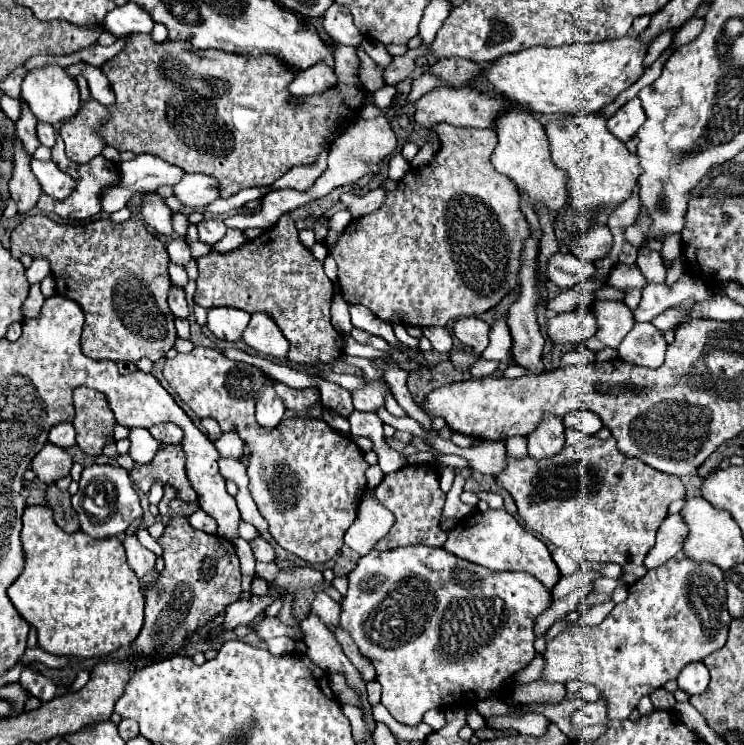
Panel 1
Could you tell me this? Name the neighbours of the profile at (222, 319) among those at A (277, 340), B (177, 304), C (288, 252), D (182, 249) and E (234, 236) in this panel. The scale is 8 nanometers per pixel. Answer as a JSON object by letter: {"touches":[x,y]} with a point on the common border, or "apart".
{"A":{"touches":[245,328]},"B":"apart","C":{"touches":[231,307]},"D":"apart","E":"apart"}

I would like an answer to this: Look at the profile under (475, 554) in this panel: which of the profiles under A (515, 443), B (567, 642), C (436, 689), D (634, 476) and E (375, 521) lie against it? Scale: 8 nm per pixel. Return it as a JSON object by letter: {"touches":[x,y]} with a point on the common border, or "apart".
{"A":"apart","B":"apart","C":{"touches":[496,570]},"D":{"touches":[530,530]},"E":"apart"}

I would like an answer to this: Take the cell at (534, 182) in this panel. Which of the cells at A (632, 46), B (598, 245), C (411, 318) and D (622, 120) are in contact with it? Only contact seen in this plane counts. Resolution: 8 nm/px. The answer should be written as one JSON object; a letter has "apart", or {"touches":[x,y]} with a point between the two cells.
{"A":{"touches":[531,111]},"B":"apart","C":{"touches":[495,168]},"D":"apart"}

